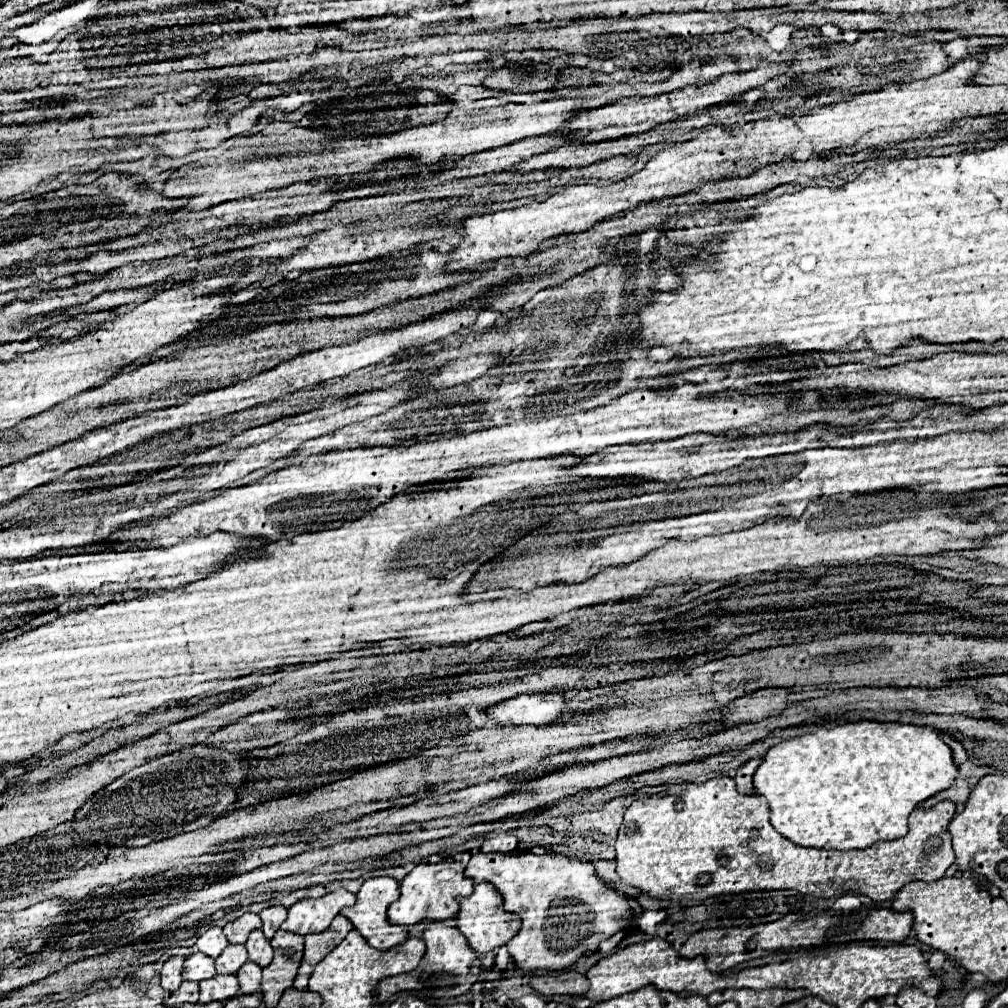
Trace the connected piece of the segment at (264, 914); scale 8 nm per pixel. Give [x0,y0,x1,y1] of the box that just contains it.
[259,905,287,939]

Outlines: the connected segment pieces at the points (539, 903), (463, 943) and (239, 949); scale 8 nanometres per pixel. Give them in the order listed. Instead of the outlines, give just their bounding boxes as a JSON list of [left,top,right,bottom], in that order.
[[465,853,629,929],[385,925,481,997],[215,943,247,973]]

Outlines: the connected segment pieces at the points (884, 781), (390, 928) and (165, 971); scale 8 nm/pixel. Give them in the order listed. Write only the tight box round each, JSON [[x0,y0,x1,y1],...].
[[753,721,957,851],[341,877,409,951],[161,957,183,991]]

